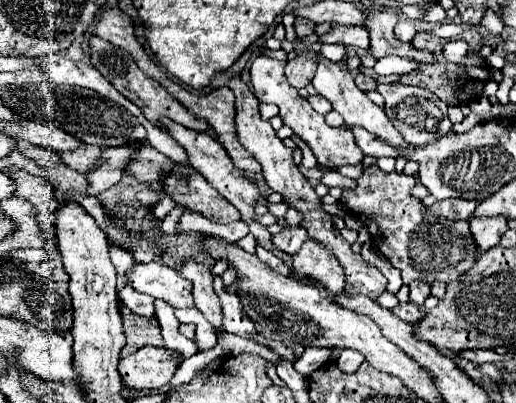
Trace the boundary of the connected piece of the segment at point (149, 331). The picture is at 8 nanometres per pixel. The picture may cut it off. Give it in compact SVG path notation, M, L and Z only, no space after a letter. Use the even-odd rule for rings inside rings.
M123 307L123 329L125 329L127 343L121 349L121 355L135 353L137 349L141 349L145 345L163 347L161 327L155 317L141 317Z

